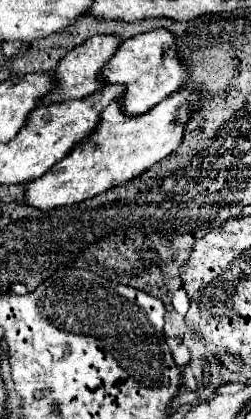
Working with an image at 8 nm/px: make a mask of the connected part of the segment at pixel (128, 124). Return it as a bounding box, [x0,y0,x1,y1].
[25,89,203,211]

